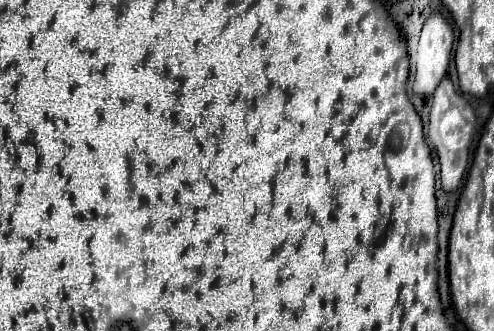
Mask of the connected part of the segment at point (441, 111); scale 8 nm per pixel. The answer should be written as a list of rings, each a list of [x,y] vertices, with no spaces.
[[[444,76],[440,86],[436,88],[434,100],[432,100],[430,124],[428,124],[428,142],[440,158],[440,178],[442,178],[442,188],[446,192],[456,190],[460,186],[466,170],[468,170],[468,162],[470,162],[470,150],[468,148],[472,144],[474,130],[476,130],[476,118],[474,118],[472,108],[464,102],[462,94],[458,94],[454,90],[452,80],[448,76]]]

